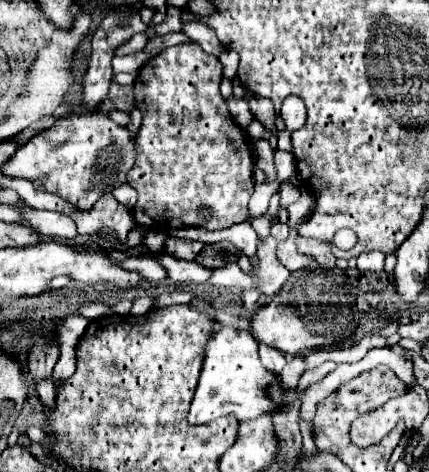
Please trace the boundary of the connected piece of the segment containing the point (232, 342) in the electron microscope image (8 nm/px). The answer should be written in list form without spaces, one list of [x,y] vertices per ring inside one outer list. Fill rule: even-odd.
[[[232,327],[220,329],[206,343],[204,367],[200,371],[198,387],[190,405],[188,421],[206,423],[222,415],[234,415],[238,421],[254,419],[262,413],[274,413],[294,401],[294,393],[282,395],[282,383],[274,373],[264,369],[258,357],[258,345],[250,331],[238,331]]]

